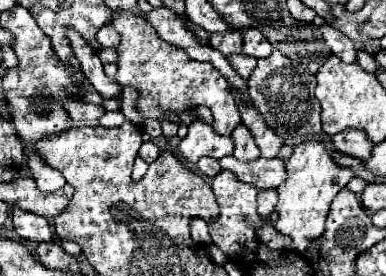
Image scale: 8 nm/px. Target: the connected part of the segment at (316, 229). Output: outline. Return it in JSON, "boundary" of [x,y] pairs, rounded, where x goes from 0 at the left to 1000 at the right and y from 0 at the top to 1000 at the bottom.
{"boundary":[[[795,507],[775,522],[759,565],[738,587],[738,601],[744,601],[744,652],[718,681],[718,703],[723,703],[723,725],[712,746],[718,797],[707,819],[733,855],[754,862],[759,877],[754,906],[795,913],[801,884],[837,848],[852,746],[863,717],[878,703],[878,688],[894,681],[894,667],[915,645],[915,616],[873,601],[847,558],[842,529],[816,507]]]}

